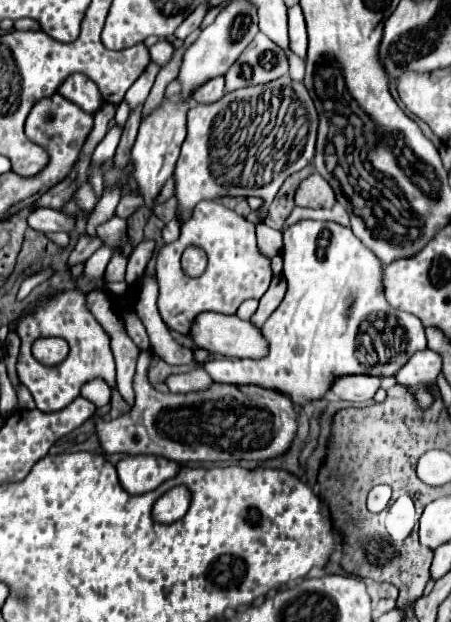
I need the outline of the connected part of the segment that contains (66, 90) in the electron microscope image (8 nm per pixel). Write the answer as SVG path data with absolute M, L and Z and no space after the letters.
M74 73L72 77L68 77L60 87L58 93L66 99L70 99L72 103L80 105L84 111L94 113L98 111L98 107L102 105L102 97L98 93L98 87L94 81L90 81L88 77L84 77L82 73Z

